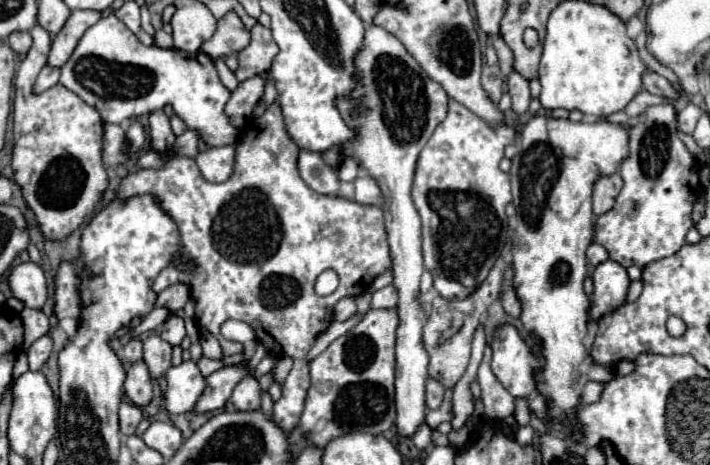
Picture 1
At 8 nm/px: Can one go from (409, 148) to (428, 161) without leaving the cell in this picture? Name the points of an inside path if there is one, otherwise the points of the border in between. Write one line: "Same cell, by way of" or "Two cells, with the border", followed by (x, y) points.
Two cells, with the border (419, 215), (411, 196), (418, 157), (426, 143), (430, 140), (432, 133), (436, 130), (436, 127), (446, 119), (449, 109)

